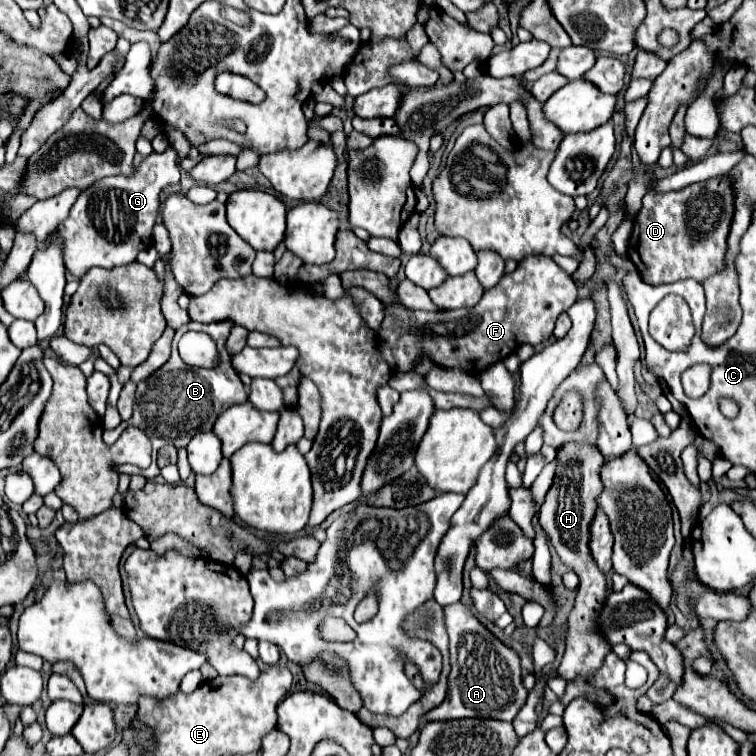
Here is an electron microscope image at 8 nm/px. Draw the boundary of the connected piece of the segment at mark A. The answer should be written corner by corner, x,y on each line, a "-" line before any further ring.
463,602
445,608
445,626
451,648
449,692
437,708
425,714
425,720
495,718
511,722
529,694
523,686
521,660
517,652
505,646
493,632
489,632

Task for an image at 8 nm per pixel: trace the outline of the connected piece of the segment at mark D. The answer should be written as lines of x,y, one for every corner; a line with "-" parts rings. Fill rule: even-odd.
715,178
701,184
691,184
681,190
671,192
647,192
642,200
642,208
635,216
633,232
629,238
629,260
635,264
639,274
645,282
659,286
659,284
671,284
677,280
693,278
697,282
703,282
705,278
713,276
715,272
721,272
725,268
725,254
727,254
727,236
729,226
733,220
733,190
729,184
729,178

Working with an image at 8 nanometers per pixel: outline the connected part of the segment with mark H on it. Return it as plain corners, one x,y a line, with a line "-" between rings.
563,444
563,448
557,448
557,468
553,484
545,496
545,502
539,510
539,524
547,532
551,544
555,546
559,558
567,568
571,568
579,576
579,590
575,608
569,614
569,626
567,626
567,650
563,654
561,666
557,668
557,674
565,680
583,678
589,680
595,670
603,666
603,660
607,652
611,652
611,644
595,632
595,620
599,618
599,612
603,610
603,600
607,600
609,590
605,582
605,574
597,568
597,564
591,558
589,552
589,524
597,510
597,496
603,490
599,468
603,466
603,454
597,450
595,444

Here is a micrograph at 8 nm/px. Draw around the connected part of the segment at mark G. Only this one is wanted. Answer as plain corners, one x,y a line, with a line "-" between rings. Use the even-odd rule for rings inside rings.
167,148
163,154
153,152
141,162
141,166
135,168
135,172
131,176
103,178
79,194
67,220
57,228
59,236
63,236
63,242
65,242
65,268
75,278
81,278
93,266
111,270
117,266
131,264
131,262
135,262
135,258
141,250
151,246
151,242
153,242
151,232
153,232
153,226
155,226
155,220
159,214
159,206
161,206
159,194
165,186
177,184
181,178
175,160
177,160
177,152
173,148

